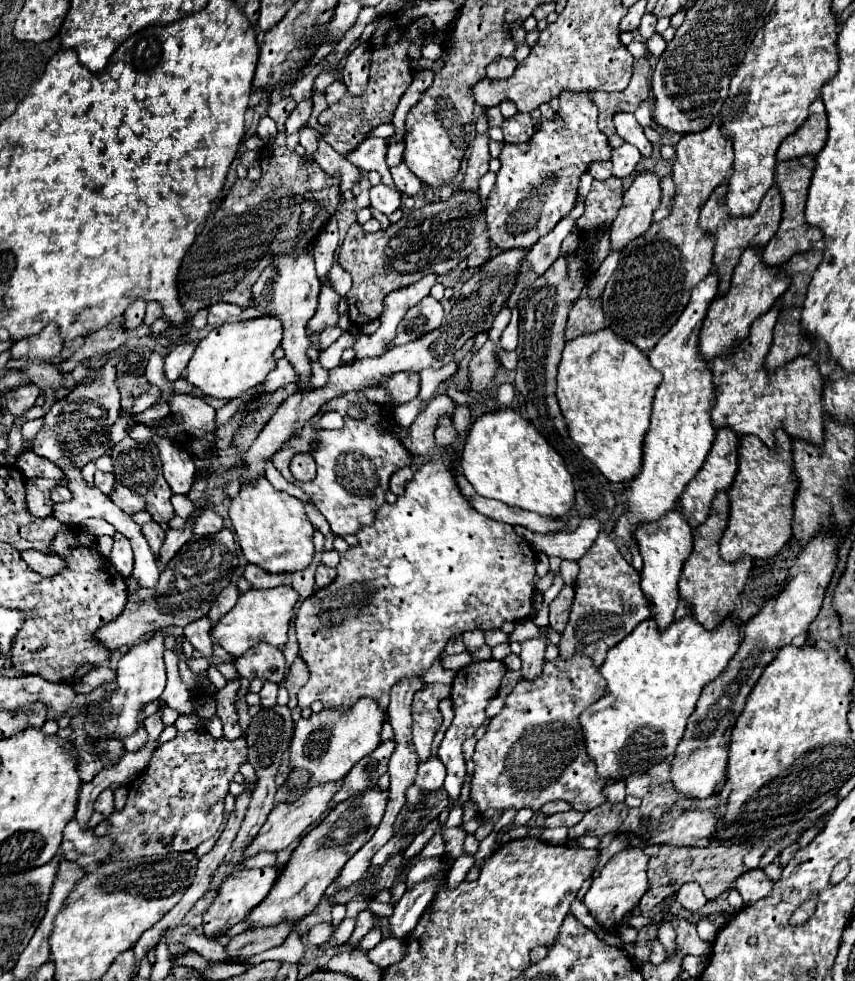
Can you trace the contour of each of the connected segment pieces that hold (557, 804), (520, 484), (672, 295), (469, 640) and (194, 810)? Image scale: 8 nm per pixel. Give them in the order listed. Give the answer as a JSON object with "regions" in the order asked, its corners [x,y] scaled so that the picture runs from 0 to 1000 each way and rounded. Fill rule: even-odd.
{"regions":[[[[646,815],[634,822],[634,830],[639,830],[639,832],[653,830],[653,828],[664,828],[664,826],[669,826],[669,822],[664,822],[664,818],[660,818],[660,815]]],[[[601,418],[573,420],[552,432],[538,465],[538,477],[559,504],[634,526],[657,528],[674,512],[669,485],[660,467],[639,451],[620,428]]],[[[837,120],[823,135],[798,139],[791,149],[786,173],[791,198],[784,220],[763,228],[725,257],[723,273],[704,300],[704,316],[711,324],[711,334],[753,359],[760,359],[795,324],[809,294],[833,275],[835,245],[828,236],[819,234],[816,222],[823,206],[835,192],[851,181],[858,167],[856,137],[844,135],[842,128],[844,122]]],[[[552,642],[552,644],[543,644],[543,656],[547,663],[557,663],[561,659],[566,659],[566,644],[564,642]]],[[[222,744],[206,748],[204,754],[189,758],[173,777],[171,785],[150,801],[147,822],[126,834],[126,852],[140,858],[140,871],[136,877],[161,877],[166,873],[187,873],[196,869],[222,869],[232,860],[250,852],[262,838],[262,811],[267,809],[267,799],[278,787],[281,779],[288,775],[288,754],[250,754],[241,744]]]]}

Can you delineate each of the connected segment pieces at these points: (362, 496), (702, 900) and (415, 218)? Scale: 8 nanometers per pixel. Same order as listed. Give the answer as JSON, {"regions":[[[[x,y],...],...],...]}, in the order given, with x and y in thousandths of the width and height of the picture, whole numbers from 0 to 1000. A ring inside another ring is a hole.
{"regions":[[[[412,400],[412,402],[405,402],[402,406],[393,406],[381,414],[377,414],[374,420],[358,430],[356,438],[349,444],[342,444],[337,451],[332,451],[330,457],[318,465],[318,471],[327,479],[327,483],[342,485],[339,469],[344,467],[344,463],[351,463],[351,461],[365,463],[372,475],[370,487],[365,491],[346,491],[346,493],[365,506],[365,510],[370,512],[370,518],[381,526],[381,530],[388,536],[388,542],[395,546],[416,544],[423,536],[433,536],[437,532],[440,520],[449,514],[451,502],[456,499],[454,497],[456,485],[463,479],[482,473],[482,463],[473,457],[465,442],[461,438],[458,440],[451,438],[451,436],[458,436],[461,432],[461,428],[456,426],[458,426],[458,420],[449,418],[447,412],[430,410],[430,406],[423,400],[421,402]],[[414,410],[423,412],[423,416],[428,418],[426,428],[414,428],[407,424],[405,418]],[[386,418],[395,420],[402,426],[402,436],[367,438],[367,432],[377,426],[379,420],[386,420]]],[[[805,899],[800,901],[793,911],[791,911],[791,917],[807,930],[819,930],[819,926],[828,919],[821,905],[814,901],[814,899]]],[[[533,192],[529,196],[529,202],[522,206],[503,206],[489,214],[473,216],[470,224],[465,228],[458,228],[451,234],[444,234],[440,239],[426,236],[426,232],[416,226],[409,230],[405,245],[398,255],[398,271],[412,281],[412,296],[407,298],[407,312],[409,312],[409,326],[419,332],[440,326],[447,320],[447,310],[454,298],[463,294],[473,294],[477,290],[489,287],[498,279],[526,279],[538,271],[538,267],[545,265],[547,273],[564,271],[575,261],[575,245],[571,241],[571,228],[566,222],[566,210],[561,206],[559,196],[545,196],[540,192]]]]}

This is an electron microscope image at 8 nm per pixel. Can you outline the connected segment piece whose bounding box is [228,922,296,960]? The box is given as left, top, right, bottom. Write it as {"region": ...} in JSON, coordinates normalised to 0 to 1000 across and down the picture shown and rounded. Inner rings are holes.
{"region":[[[327,940],[323,944],[311,944],[311,946],[302,946],[295,950],[285,950],[283,954],[274,956],[267,962],[267,970],[278,975],[278,979],[292,977],[309,968],[327,964],[344,946],[346,946],[346,942],[342,942],[342,940]]]}

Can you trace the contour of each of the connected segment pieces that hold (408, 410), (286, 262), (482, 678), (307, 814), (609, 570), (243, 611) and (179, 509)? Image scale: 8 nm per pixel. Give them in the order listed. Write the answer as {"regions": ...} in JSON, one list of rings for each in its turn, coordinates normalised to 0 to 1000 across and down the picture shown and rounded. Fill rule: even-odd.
{"regions":[[[[484,406],[484,408],[477,410],[477,412],[463,414],[463,416],[461,416],[461,426],[468,430],[468,434],[477,436],[477,434],[487,428],[487,424],[494,420],[494,416],[496,416],[496,410],[494,410],[491,406]]],[[[360,255],[339,261],[323,261],[295,294],[295,306],[302,318],[309,322],[323,322],[332,328],[330,355],[335,359],[335,365],[351,381],[351,391],[358,391],[363,387],[363,365],[358,363],[358,357],[365,353],[365,347],[358,338],[358,330],[370,318],[372,298],[374,298],[374,285],[367,275],[366,259]]],[[[568,673],[568,675],[552,675],[533,687],[533,693],[529,697],[529,716],[531,716],[531,728],[533,730],[531,730],[531,736],[524,742],[524,746],[522,746],[522,750],[515,758],[515,765],[512,765],[512,773],[517,775],[517,779],[524,785],[519,803],[526,809],[526,832],[524,832],[524,840],[520,840],[506,851],[494,869],[482,877],[477,887],[494,875],[518,874],[520,872],[520,857],[516,851],[517,848],[522,844],[538,842],[538,838],[540,838],[540,822],[536,820],[536,811],[538,811],[538,805],[540,805],[540,799],[543,799],[543,791],[545,791],[545,777],[543,777],[543,771],[540,771],[540,758],[543,758],[543,754],[554,750],[559,740],[568,734],[568,720],[582,707],[582,701],[585,701],[585,695],[587,695],[592,683],[594,681],[589,679],[589,675]]],[[[395,795],[395,797],[379,797],[379,799],[372,799],[372,801],[365,801],[360,807],[356,807],[356,811],[342,820],[342,822],[335,822],[335,820],[325,820],[311,840],[306,842],[304,850],[297,854],[295,862],[288,866],[288,875],[295,873],[295,871],[302,871],[302,869],[327,869],[332,866],[337,860],[342,860],[360,842],[365,842],[370,836],[374,836],[374,832],[386,824],[386,818],[391,813],[391,809],[402,801],[402,795]]],[[[702,542],[695,557],[676,571],[678,585],[674,591],[674,612],[664,638],[655,652],[655,671],[671,665],[688,667],[697,679],[709,673],[716,659],[730,652],[751,632],[760,630],[760,614],[749,601],[749,585],[727,569],[718,548]]],[[[337,595],[316,599],[316,601],[292,601],[281,608],[278,616],[267,626],[262,626],[257,634],[250,636],[246,646],[255,652],[255,656],[262,663],[267,663],[267,667],[276,671],[304,654],[311,654],[318,659],[332,659],[337,654],[337,640],[339,640],[349,610],[351,610],[349,603]]],[[[204,504],[204,506],[201,506],[201,516],[204,516],[206,524],[213,524],[215,530],[227,522],[227,512],[220,510],[220,508],[213,506],[213,504]]]]}

